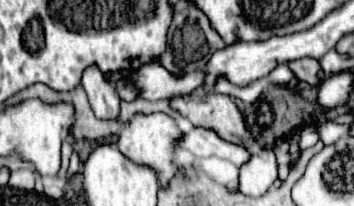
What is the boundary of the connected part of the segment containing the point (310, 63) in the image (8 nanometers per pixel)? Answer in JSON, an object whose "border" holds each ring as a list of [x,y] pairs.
{"border":[[[301,58],[301,60],[291,60],[287,62],[289,70],[299,82],[309,84],[311,88],[317,88],[321,84],[321,64],[315,58]]]}

